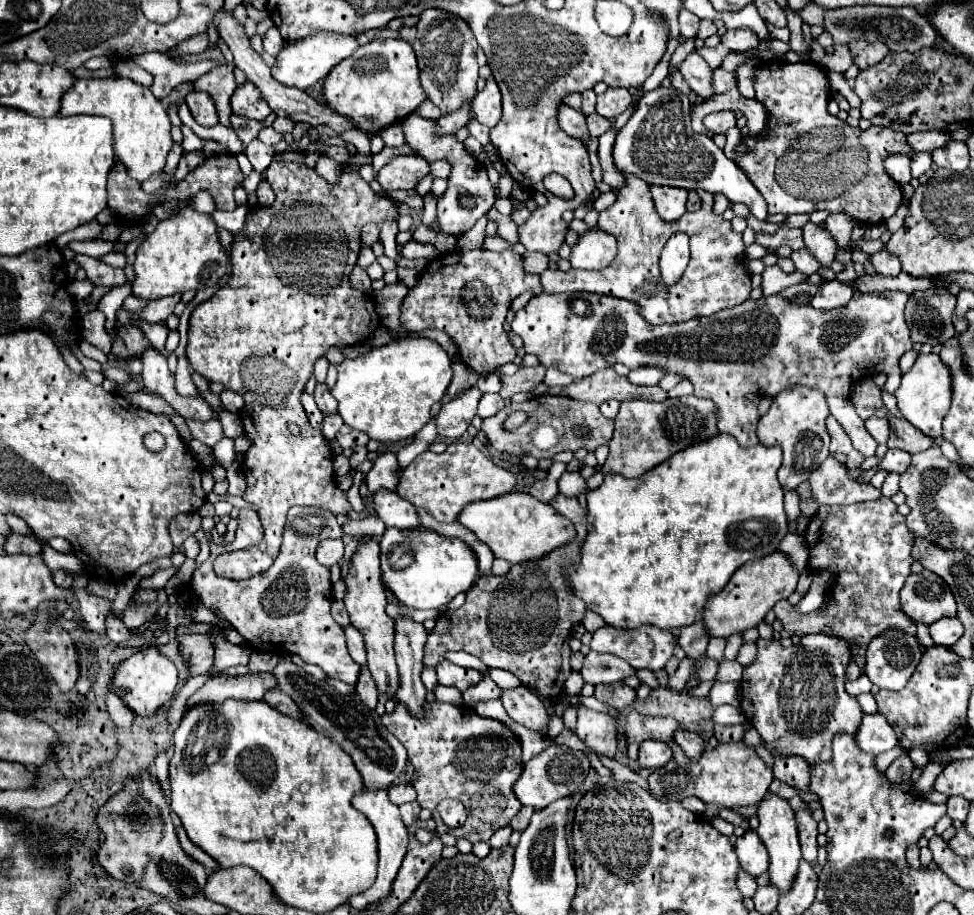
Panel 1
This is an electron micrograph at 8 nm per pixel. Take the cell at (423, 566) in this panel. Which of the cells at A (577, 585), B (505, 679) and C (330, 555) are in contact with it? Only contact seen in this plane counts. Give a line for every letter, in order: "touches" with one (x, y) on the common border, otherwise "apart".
A: apart
B: apart
C: apart

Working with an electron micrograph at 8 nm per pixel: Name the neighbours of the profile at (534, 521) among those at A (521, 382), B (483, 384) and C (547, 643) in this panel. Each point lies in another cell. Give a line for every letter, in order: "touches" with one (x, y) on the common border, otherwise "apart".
A: apart
B: apart
C: touches (562, 544)

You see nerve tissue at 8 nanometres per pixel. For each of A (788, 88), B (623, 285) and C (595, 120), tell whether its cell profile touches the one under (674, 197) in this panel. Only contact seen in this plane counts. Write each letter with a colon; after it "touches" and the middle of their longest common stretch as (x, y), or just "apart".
A: apart
B: touches (656, 208)
C: apart

